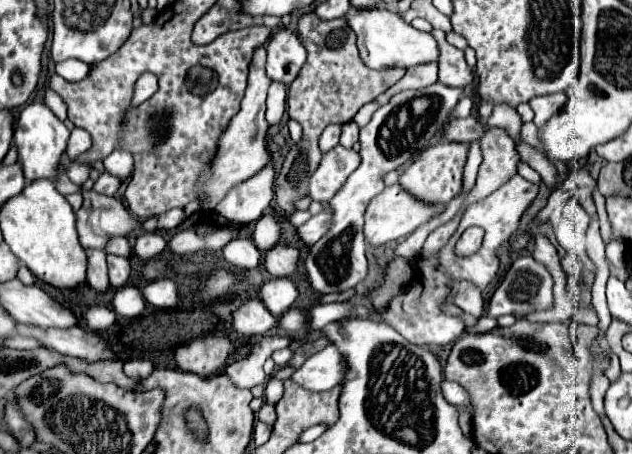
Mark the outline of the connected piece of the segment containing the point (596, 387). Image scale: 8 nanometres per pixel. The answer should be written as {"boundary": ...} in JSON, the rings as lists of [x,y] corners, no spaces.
{"boundary":[[[595,371],[593,377],[591,377],[591,403],[593,403],[593,409],[599,417],[605,417],[605,409],[603,409],[603,395],[609,387],[609,379],[601,373],[601,371]]]}

